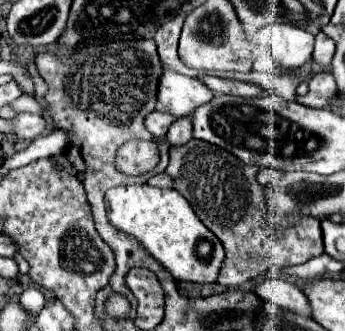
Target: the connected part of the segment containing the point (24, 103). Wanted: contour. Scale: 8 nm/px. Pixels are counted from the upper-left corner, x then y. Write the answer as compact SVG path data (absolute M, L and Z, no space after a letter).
M20 96L18 98L18 106L16 106L16 116L20 114L20 112L38 112L38 114L42 114L44 112L44 108L38 104L38 108L36 108L36 98L30 98L30 96Z

